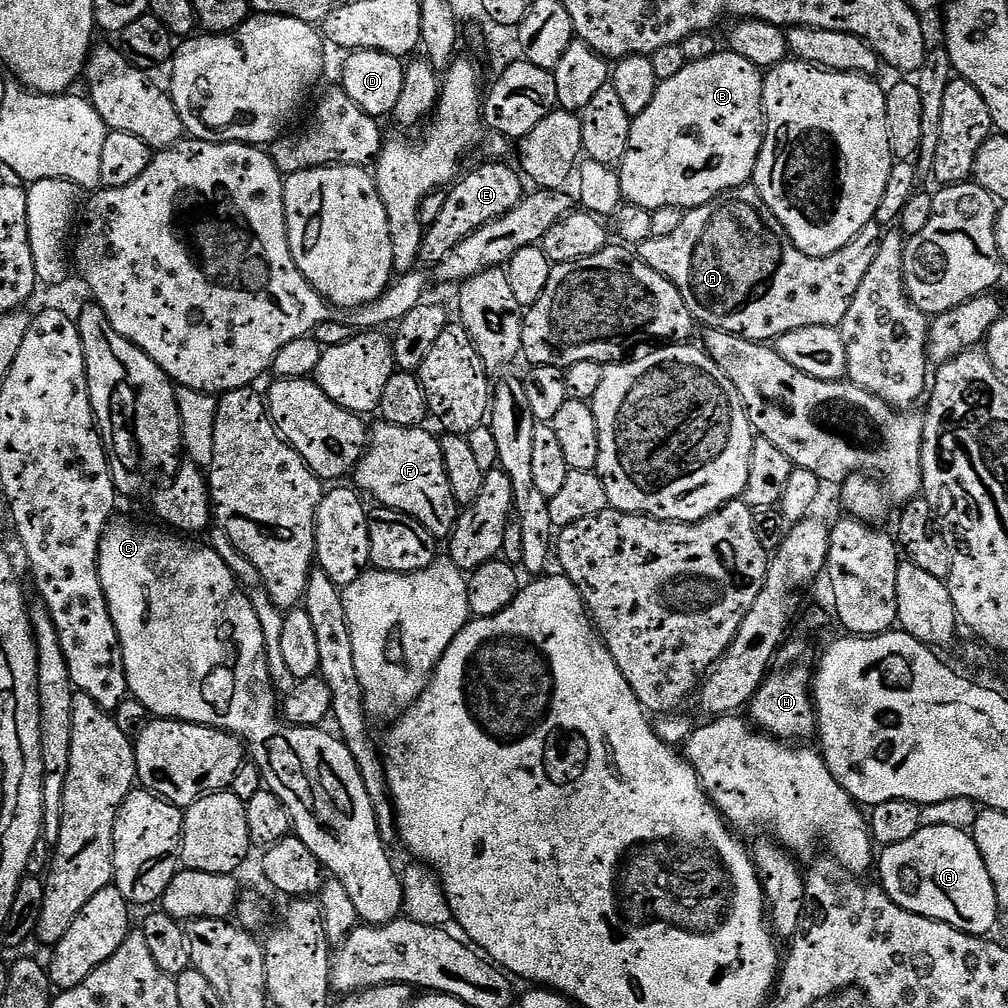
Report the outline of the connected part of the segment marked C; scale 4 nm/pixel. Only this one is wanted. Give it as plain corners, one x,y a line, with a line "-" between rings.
113,519
102,534
98,550
98,574
102,582
102,590
106,594
110,618
114,622
122,646
126,682
131,699
133,701
136,699
146,711
152,712
148,714
153,717
185,720
191,724
205,724
240,737
246,745
246,752
251,763
253,760
260,767
260,776
268,783
265,784
267,791
274,793
286,806
292,819
294,835
302,842
306,842
314,858
318,858
325,869
342,882
350,894
350,899
354,902
359,919
364,924
377,926
397,919
404,910
404,881
398,868
396,872
387,850
384,849
387,848
386,842
380,837
374,806
370,802
370,794
366,794
366,782
362,782
362,774
358,770
354,754
350,754
350,750
339,735
331,736
330,733
323,732
325,730
323,727
297,728
282,719
278,711
278,696
276,700
276,692
272,689
272,676
268,673
268,652
264,649
264,628
260,625
260,616
256,613
255,606
248,601
249,593
237,585
236,577
229,573
225,562
207,543
191,544
188,541
191,539
181,538
175,531
160,528
151,528
148,524
135,524
132,520

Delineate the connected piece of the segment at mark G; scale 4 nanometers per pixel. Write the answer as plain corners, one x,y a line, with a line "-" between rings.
954,826
920,827
914,838
889,844
883,852
886,853
886,882
882,887
895,904
971,936
987,937
991,933
988,931
995,926
996,919
1002,915
1002,909
996,897
994,882
990,878
990,870
986,870
986,862
982,862
982,854
972,840
971,831

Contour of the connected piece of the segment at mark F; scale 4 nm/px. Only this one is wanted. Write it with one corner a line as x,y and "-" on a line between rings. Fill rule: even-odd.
383,422
377,424
368,436
364,456
354,469
355,487
361,493
369,492
377,505
393,508
422,522
432,536
451,537
456,527
458,505
446,474
439,439
435,435
432,437
424,426
403,428

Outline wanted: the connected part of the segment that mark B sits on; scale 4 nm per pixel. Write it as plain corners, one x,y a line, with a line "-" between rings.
723,50
716,52
713,56
704,56
701,60
693,59
685,64
674,78
666,78
659,81
654,94
654,102
642,110
632,121
630,126
630,142
626,146
626,154
622,162
618,165
618,173
621,180
621,194
629,205
642,207
652,213
660,207
678,207
683,210
697,208
703,204
708,204
714,198
718,198
724,192
731,192
733,188
743,188
756,175
756,163
760,157
760,151
764,145
764,76
761,69
755,68
746,58
742,58
736,52

